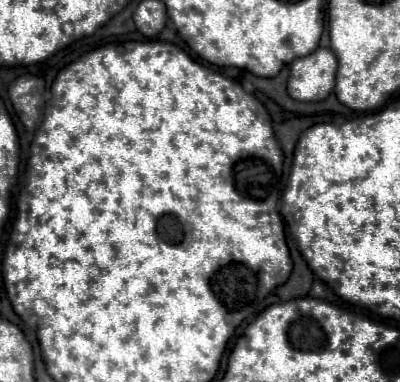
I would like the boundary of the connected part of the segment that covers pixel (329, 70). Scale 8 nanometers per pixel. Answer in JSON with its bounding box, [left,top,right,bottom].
[287,49,336,101]

